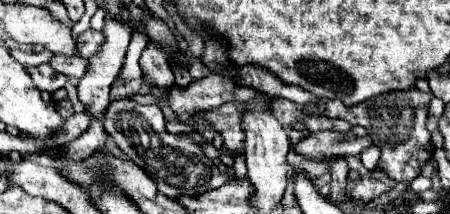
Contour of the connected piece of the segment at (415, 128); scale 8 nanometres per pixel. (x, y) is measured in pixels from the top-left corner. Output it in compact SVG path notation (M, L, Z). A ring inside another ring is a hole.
M414 88L404 90L404 92L388 92L384 96L374 96L372 100L366 100L364 104L356 104L352 108L340 104L340 100L322 100L320 106L316 108L316 106L302 106L302 104L294 104L290 100L278 98L278 100L272 100L272 110L282 126L292 126L304 114L310 114L310 112L342 118L350 122L352 126L354 124L364 126L372 142L382 150L378 168L386 172L386 176L398 184L400 182L410 184L414 178L418 178L422 166L432 158L432 140L430 140L430 132L426 130L426 116L428 116L426 94L414 92Z

